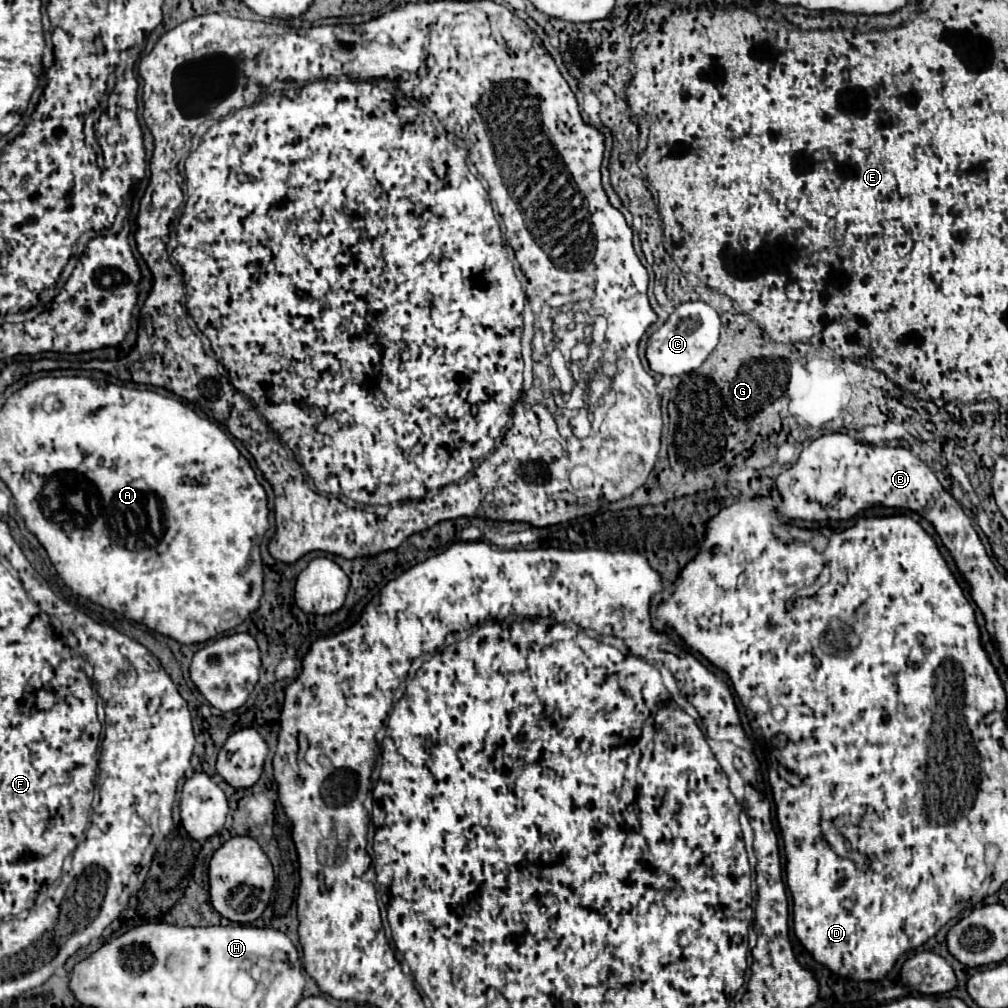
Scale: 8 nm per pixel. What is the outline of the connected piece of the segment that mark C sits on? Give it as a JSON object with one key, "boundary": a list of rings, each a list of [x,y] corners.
{"boundary":[[[703,301],[681,303],[671,313],[671,317],[663,323],[663,327],[659,327],[649,337],[647,359],[649,359],[651,369],[661,375],[675,377],[675,375],[683,375],[701,367],[701,363],[711,355],[711,351],[719,343],[719,329],[721,329],[721,319],[717,311],[711,309],[707,303]]]}

